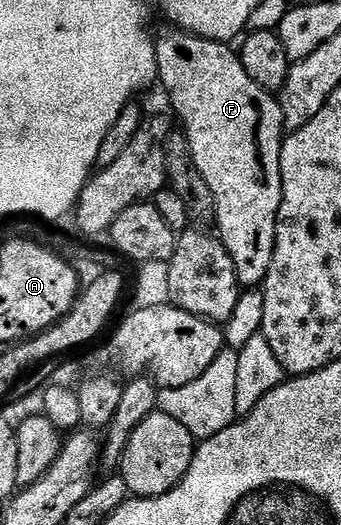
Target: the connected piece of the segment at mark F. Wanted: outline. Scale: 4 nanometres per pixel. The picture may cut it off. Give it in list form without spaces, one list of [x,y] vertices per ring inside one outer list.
[[[179,27],[167,28],[161,31],[160,37],[158,33],[155,38],[159,84],[164,84],[164,89],[172,100],[171,112],[184,120],[182,132],[188,139],[194,167],[202,171],[206,187],[210,187],[214,194],[215,232],[226,251],[230,251],[230,259],[234,259],[234,271],[238,271],[241,286],[263,286],[270,271],[270,263],[274,259],[276,220],[282,203],[280,156],[286,136],[282,107],[273,94],[258,87],[258,83],[254,83],[254,79],[246,75],[246,67],[242,67],[235,48],[229,47],[223,41],[195,37],[193,33],[185,33]]]

